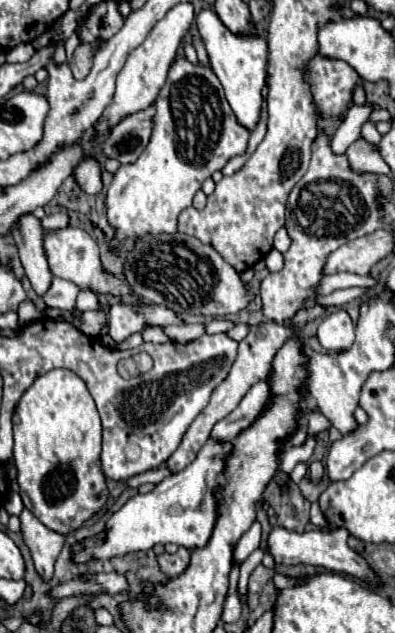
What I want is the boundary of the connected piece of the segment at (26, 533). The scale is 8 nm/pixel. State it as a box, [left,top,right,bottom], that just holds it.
[19,508,65,582]

